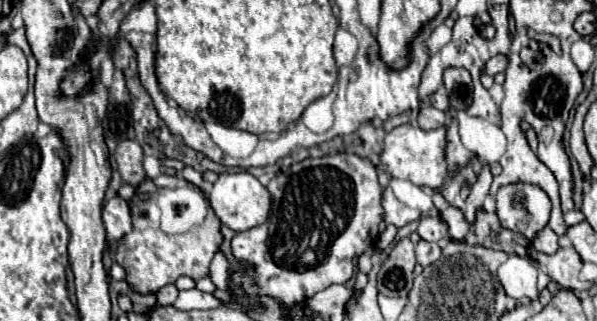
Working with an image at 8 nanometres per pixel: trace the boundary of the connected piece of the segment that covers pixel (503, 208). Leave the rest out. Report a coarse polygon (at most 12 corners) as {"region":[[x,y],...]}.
{"region":[[535,185],[497,191],[497,217],[525,239],[549,221],[551,201]]}

